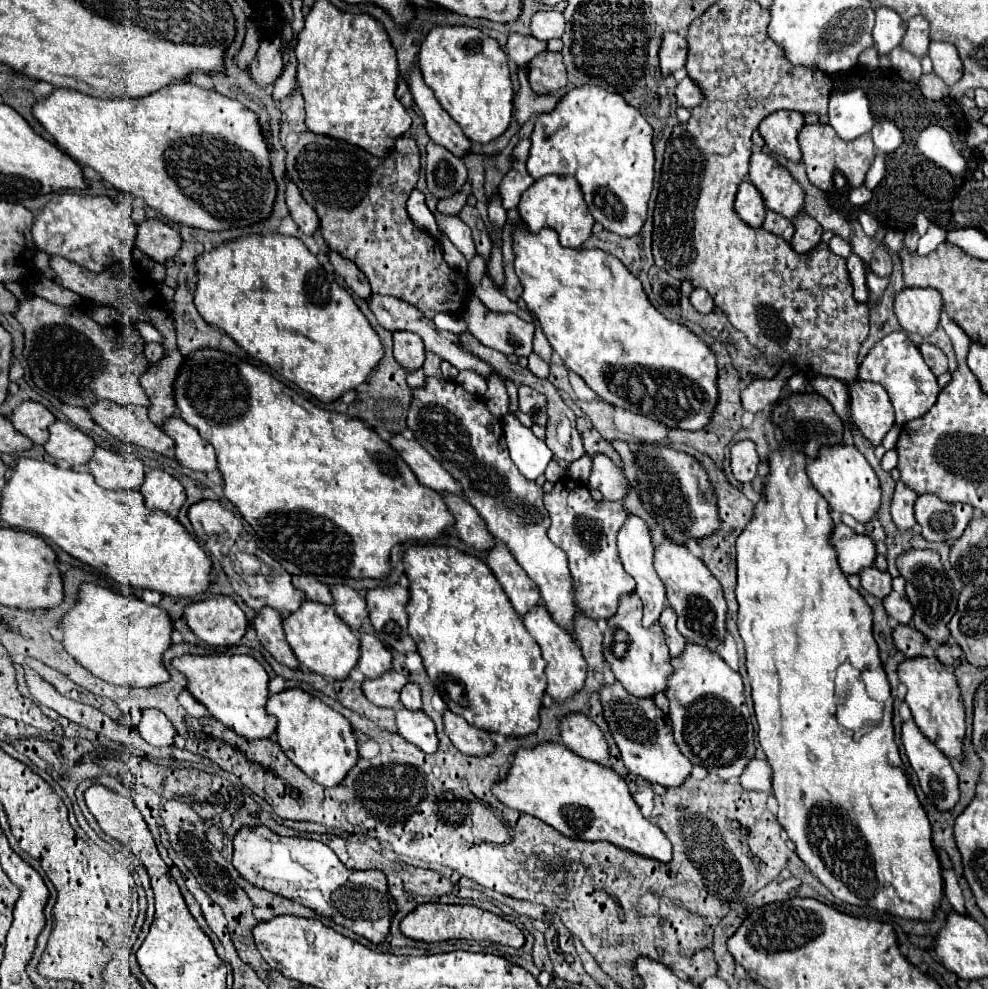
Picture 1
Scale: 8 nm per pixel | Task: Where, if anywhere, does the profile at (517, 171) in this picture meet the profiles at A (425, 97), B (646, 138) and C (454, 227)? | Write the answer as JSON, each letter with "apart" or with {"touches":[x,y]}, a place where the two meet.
{"A":"apart","B":{"touches":[526,160]},"C":"apart"}

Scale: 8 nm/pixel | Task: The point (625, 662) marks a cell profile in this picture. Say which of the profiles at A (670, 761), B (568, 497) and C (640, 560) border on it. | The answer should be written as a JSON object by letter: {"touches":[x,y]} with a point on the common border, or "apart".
{"A":{"touches":[631,693]},"B":{"touches":[619,603]},"C":{"touches":[643,611]}}

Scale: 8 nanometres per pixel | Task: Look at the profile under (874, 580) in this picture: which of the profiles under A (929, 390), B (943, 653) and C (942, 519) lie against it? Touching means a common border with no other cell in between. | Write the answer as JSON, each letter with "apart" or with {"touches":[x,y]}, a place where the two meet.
{"A":"apart","B":"apart","C":"apart"}

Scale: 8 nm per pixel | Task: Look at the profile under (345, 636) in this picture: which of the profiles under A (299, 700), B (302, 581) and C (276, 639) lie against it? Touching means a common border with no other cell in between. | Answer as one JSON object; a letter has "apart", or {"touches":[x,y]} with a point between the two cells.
{"A":"apart","B":{"touches":[318,601]},"C":{"touches":[288,642]}}

